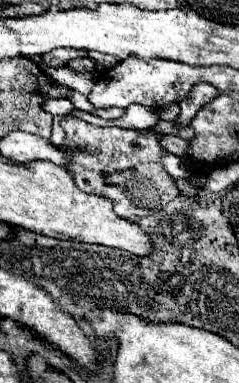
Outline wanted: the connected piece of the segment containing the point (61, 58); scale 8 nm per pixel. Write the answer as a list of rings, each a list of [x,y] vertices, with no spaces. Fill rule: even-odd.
[[[55,48],[53,52],[47,52],[41,58],[41,64],[47,64],[47,66],[67,66],[69,60],[75,60],[75,58],[87,58],[87,52],[73,52],[71,48]]]

